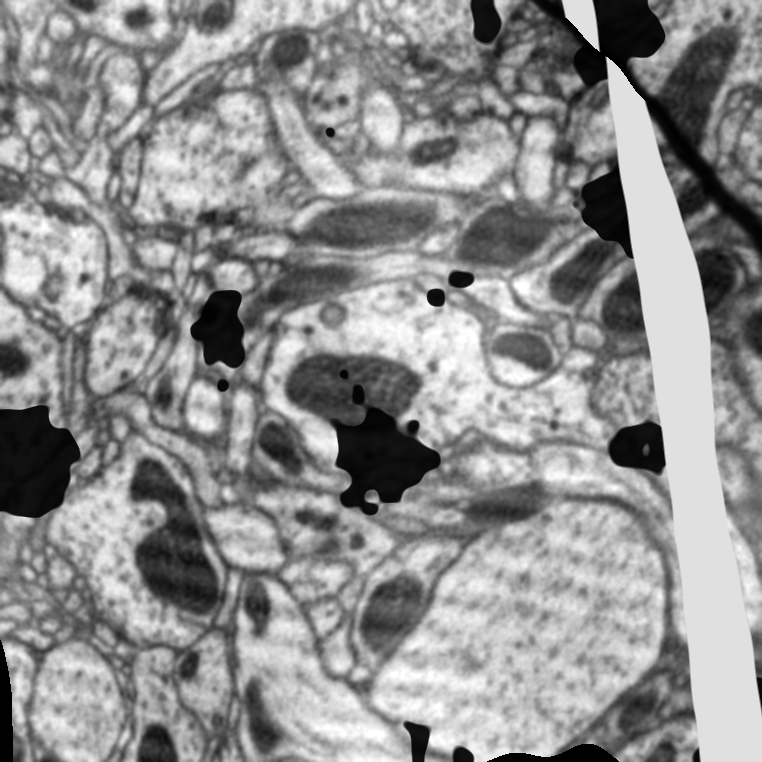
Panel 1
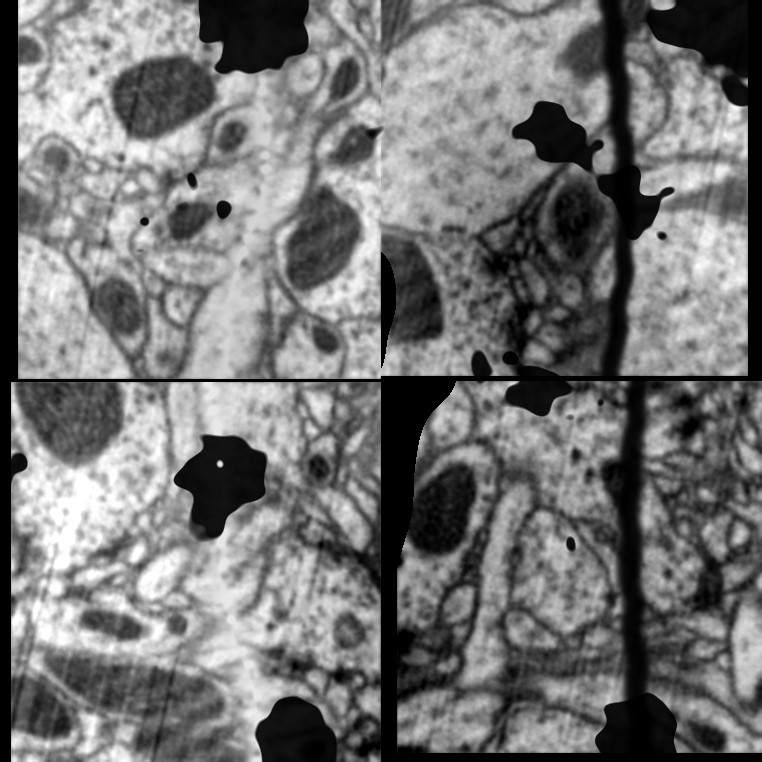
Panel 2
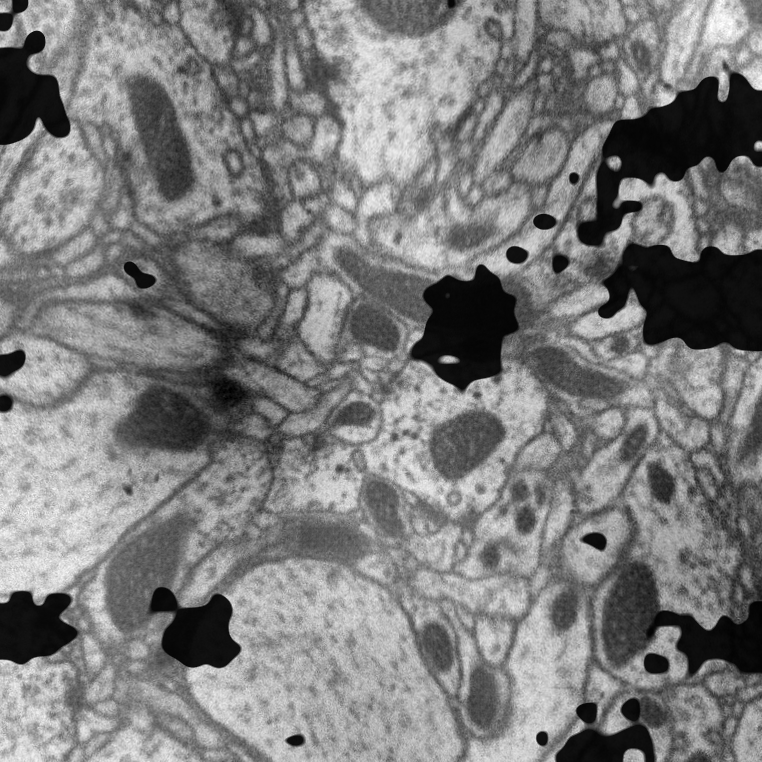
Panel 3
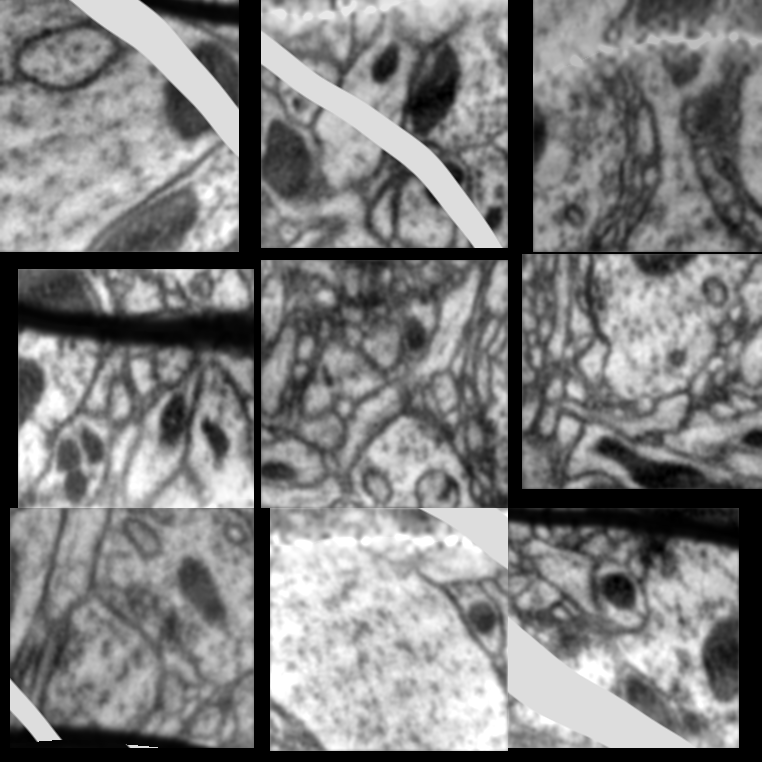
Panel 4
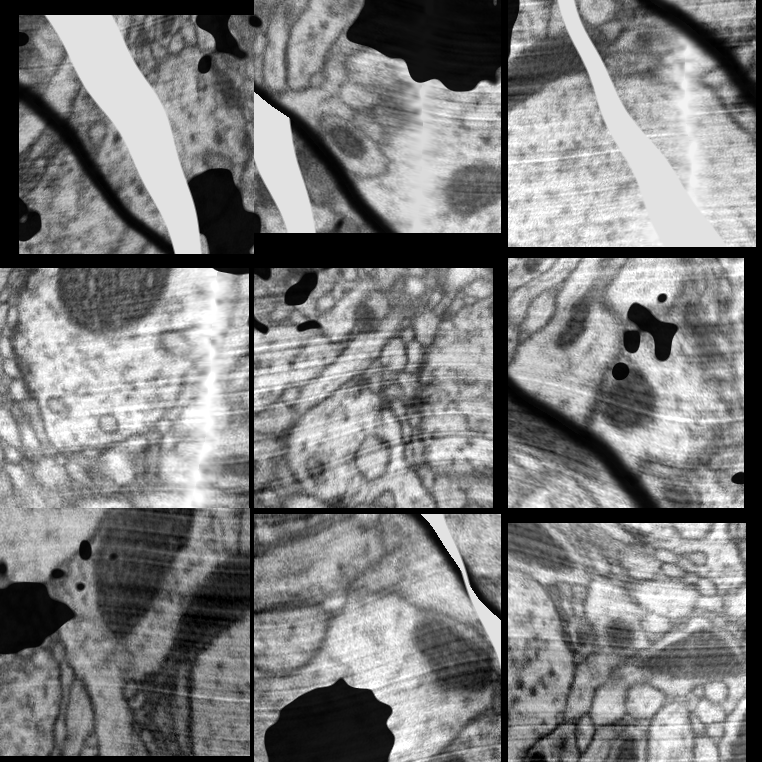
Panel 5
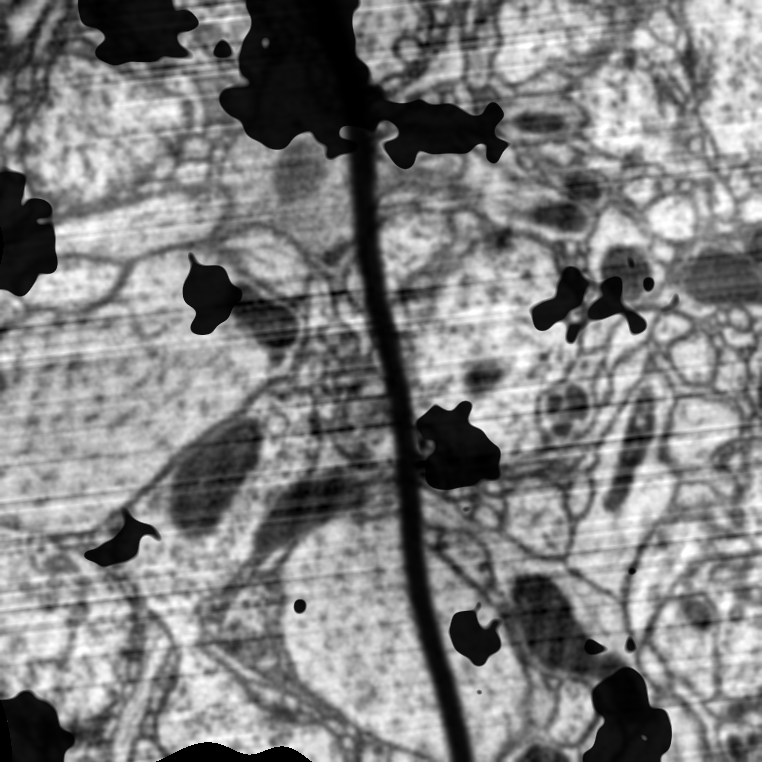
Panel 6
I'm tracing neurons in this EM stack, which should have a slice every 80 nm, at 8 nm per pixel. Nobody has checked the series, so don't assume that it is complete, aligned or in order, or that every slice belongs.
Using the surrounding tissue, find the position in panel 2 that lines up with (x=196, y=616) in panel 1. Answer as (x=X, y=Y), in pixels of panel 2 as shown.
(x=312, y=285)

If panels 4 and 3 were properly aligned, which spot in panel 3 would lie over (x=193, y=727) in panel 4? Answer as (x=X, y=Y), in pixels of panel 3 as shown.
(x=119, y=265)

